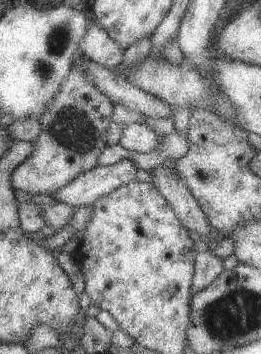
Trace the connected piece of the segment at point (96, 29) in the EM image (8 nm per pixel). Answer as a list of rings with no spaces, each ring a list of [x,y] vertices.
[[[92,23],[89,26],[78,47],[84,57],[89,57],[90,60],[105,68],[122,61],[125,53],[125,49],[118,45],[118,42],[115,42],[98,23]]]

